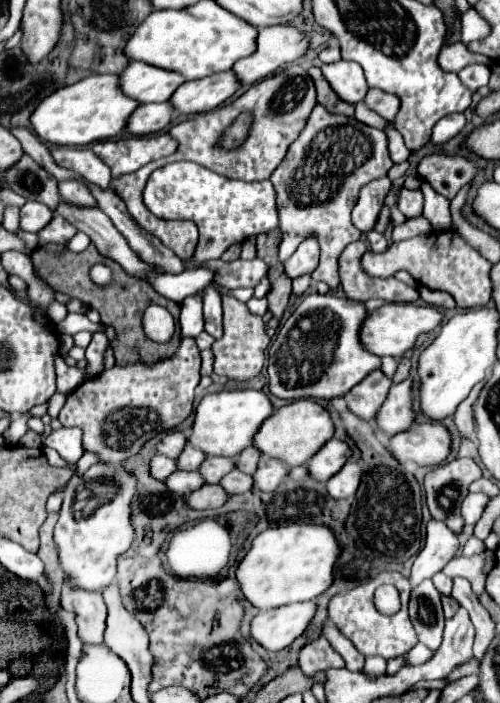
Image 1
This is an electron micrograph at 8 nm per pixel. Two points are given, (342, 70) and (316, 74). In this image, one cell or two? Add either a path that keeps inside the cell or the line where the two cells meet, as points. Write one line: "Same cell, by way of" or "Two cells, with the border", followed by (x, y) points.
Two cells, with the border (322, 70), (322, 75), (330, 84), (330, 87), (338, 94), (338, 97), (342, 101), (355, 106)

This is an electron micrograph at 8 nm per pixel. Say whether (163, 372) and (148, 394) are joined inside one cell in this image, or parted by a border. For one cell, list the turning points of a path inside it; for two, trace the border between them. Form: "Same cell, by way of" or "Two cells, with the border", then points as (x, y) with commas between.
Same cell, by way of (160, 384)

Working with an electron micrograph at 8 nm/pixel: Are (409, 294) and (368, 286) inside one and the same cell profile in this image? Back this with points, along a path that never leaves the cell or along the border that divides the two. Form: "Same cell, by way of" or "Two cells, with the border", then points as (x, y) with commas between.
Same cell, by way of (389, 289)

